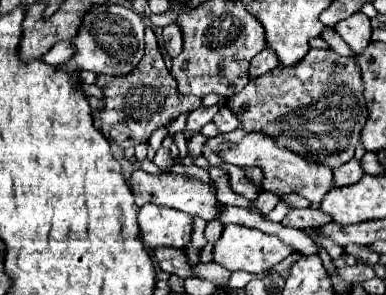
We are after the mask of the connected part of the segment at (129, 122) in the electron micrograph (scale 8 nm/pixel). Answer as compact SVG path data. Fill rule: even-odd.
M147 26L145 30L145 46L147 46L145 56L133 72L125 76L101 74L97 76L97 82L95 82L95 86L103 90L101 100L105 104L101 110L95 112L93 124L105 138L115 142L121 150L135 148L137 144L149 140L149 136L157 128L167 126L169 120L175 120L181 112L191 112L201 106L199 98L193 98L193 96L181 98L177 94L177 84L165 66L165 60L161 56L161 50L159 50L159 44L151 26Z

